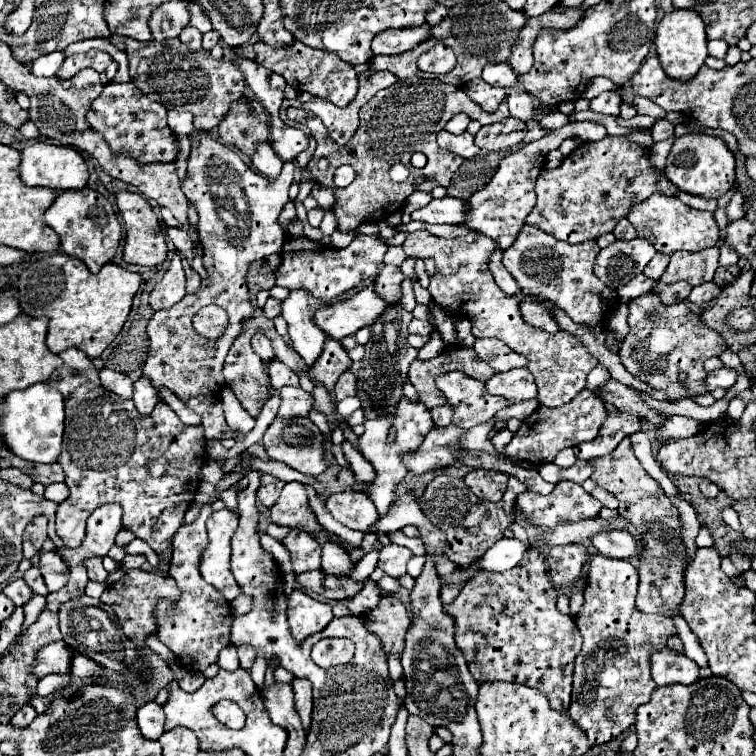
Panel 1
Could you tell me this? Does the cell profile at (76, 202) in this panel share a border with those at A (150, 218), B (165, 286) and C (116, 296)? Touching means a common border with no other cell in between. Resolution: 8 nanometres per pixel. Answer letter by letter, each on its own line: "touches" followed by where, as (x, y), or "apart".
A: touches (120, 220)
B: apart
C: touches (84, 262)

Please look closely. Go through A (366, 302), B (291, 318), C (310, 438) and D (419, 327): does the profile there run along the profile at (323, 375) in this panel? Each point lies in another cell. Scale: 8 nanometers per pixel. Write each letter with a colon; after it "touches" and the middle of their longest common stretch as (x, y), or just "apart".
A: touches (333, 338)
B: touches (320, 353)
C: apart
D: apart

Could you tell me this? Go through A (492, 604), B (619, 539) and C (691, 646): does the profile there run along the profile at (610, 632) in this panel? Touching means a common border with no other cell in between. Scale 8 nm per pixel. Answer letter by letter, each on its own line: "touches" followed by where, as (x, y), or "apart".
A: touches (574, 661)
B: touches (611, 557)
C: touches (674, 625)

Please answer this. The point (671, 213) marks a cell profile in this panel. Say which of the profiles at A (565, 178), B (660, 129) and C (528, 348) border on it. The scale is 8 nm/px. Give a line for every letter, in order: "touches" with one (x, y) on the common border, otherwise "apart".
A: touches (648, 198)
B: apart
C: apart

